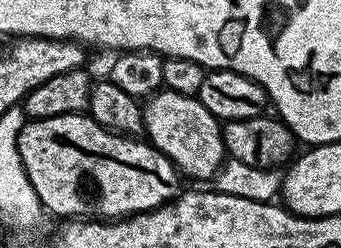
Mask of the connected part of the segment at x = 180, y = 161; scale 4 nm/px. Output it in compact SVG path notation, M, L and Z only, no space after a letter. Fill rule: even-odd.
M166 89L160 90L150 96L143 107L143 130L151 146L156 147L165 157L169 157L171 164L179 170L180 176L187 178L188 175L191 179L211 181L225 162L227 150L223 144L223 129L220 120L215 119L213 113L209 113L209 109L205 109L205 105L199 103L198 98L173 93Z

